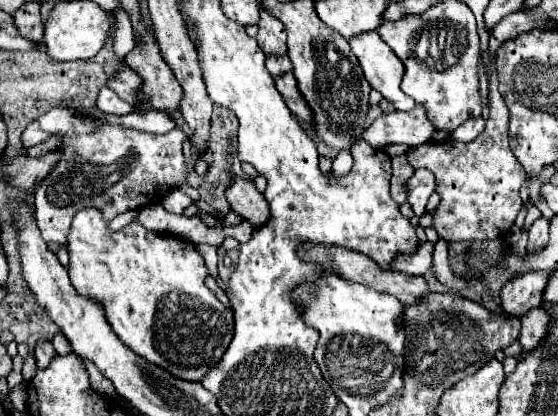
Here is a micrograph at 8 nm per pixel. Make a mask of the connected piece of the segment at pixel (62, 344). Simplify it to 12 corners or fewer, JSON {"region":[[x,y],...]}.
{"region":[[64,334],[52,338],[58,356],[74,354]]}

